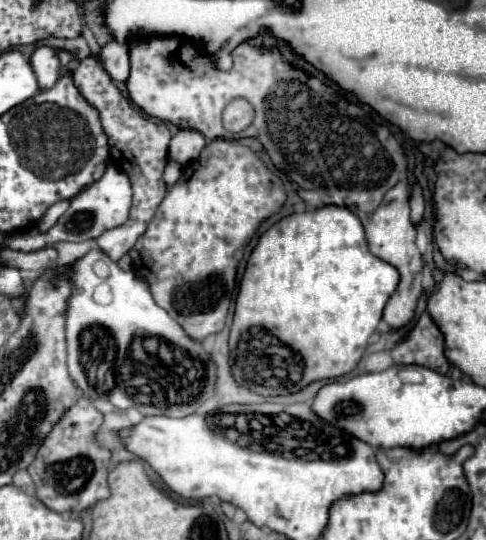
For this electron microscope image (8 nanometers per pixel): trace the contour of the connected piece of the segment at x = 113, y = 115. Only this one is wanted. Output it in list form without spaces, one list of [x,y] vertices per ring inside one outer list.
[[[86,57],[80,61],[78,69],[74,71],[74,83],[80,89],[80,93],[84,93],[84,97],[92,101],[92,105],[100,111],[102,127],[104,127],[104,133],[108,135],[110,153],[114,155],[114,163],[120,171],[124,171],[130,177],[132,191],[134,191],[134,201],[132,201],[128,221],[120,227],[104,231],[96,239],[98,247],[112,261],[118,261],[122,255],[126,255],[134,247],[138,237],[146,231],[148,223],[152,221],[158,205],[162,203],[166,195],[166,183],[162,179],[162,173],[164,173],[166,159],[168,159],[170,131],[164,123],[154,123],[152,119],[144,117],[92,57]]]

